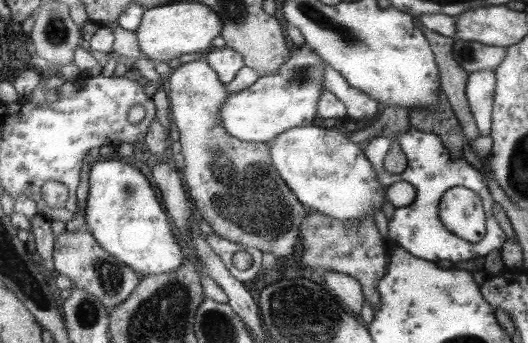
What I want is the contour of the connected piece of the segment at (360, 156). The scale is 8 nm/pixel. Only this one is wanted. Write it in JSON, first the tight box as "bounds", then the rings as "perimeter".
{"bounds":[267,125,385,221],"perimeter":[[[301,125],[267,143],[275,169],[309,211],[319,211],[339,221],[359,221],[373,217],[385,199],[385,189],[375,181],[375,169],[367,153],[351,137],[329,127]]]}

